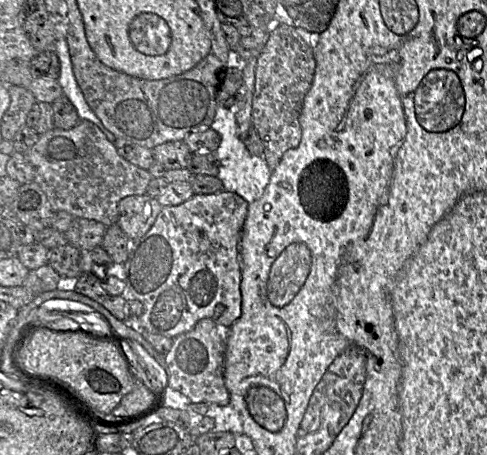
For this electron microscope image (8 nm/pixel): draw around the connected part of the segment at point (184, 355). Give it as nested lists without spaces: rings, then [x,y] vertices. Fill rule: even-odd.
[[[210,318],[199,320],[188,332],[174,337],[171,349],[166,354],[168,387],[181,392],[191,402],[206,402],[229,405],[230,395],[224,381],[225,332]]]

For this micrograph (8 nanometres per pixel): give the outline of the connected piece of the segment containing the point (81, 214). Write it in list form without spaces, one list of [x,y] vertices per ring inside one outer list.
[[[88,120],[69,130],[53,128],[39,136],[38,141],[24,154],[35,170],[35,182],[41,187],[54,210],[65,211],[74,218],[95,220],[106,227],[117,223],[118,204],[125,197],[143,195],[152,179],[148,170],[137,167],[121,157],[100,129]]]

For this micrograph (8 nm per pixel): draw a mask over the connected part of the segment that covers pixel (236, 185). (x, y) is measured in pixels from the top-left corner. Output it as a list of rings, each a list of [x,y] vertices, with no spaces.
[[[218,105],[214,120],[210,126],[221,138],[217,150],[214,152],[220,161],[220,168],[217,177],[223,184],[223,189],[235,192],[248,204],[259,199],[270,182],[271,170],[265,159],[251,155],[240,140],[235,120],[235,114],[223,105]]]

